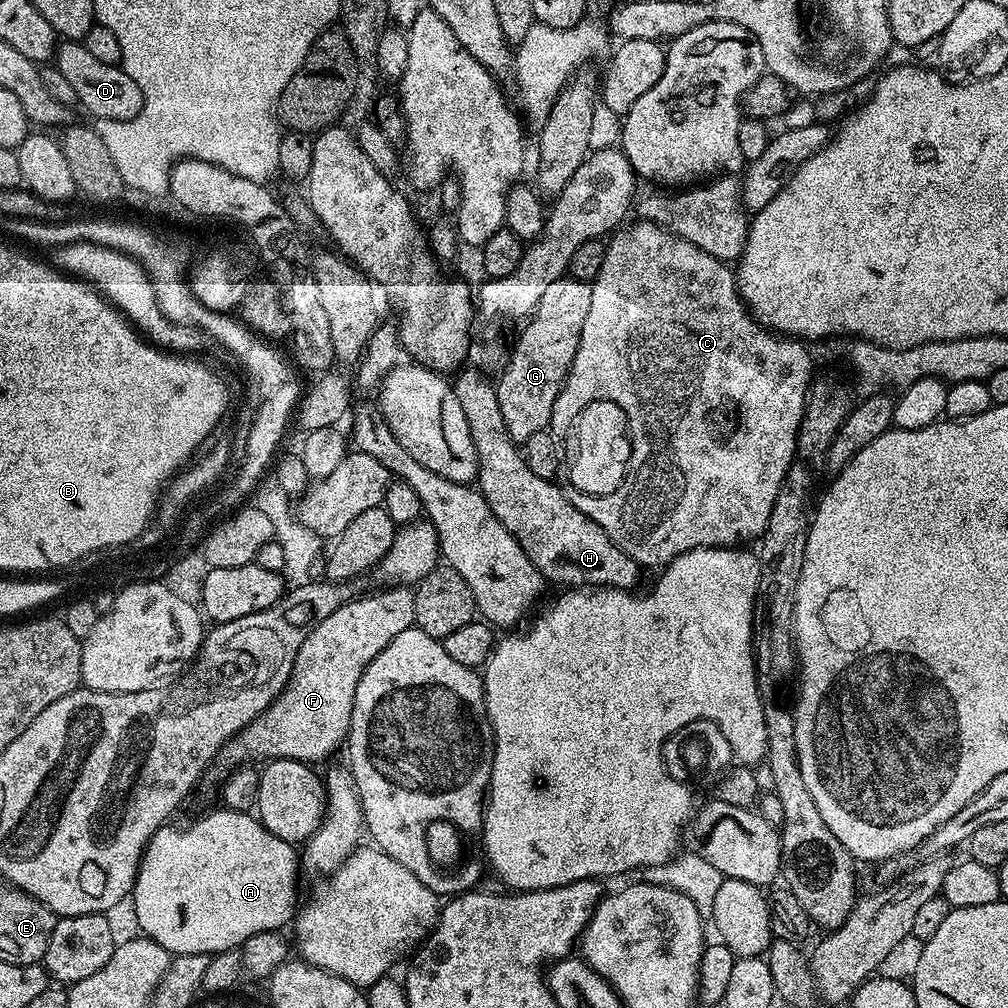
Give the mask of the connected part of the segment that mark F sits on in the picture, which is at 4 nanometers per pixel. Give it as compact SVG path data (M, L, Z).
M384 586L379 590L381 592L376 592L373 596L360 596L357 600L345 599L344 604L338 606L334 614L330 614L330 618L322 618L322 622L318 622L312 627L310 634L306 634L294 658L286 687L264 711L264 715L251 720L231 741L232 756L240 760L236 762L247 761L244 759L251 752L257 752L263 758L301 760L306 765L316 766L319 765L319 760L326 759L339 744L341 747L347 741L354 710L354 690L358 690L358 682L366 666L370 666L370 662L374 662L374 658L378 658L378 654L382 654L382 650L386 650L386 646L394 642L394 638L398 638L402 630L415 625L415 598L411 587Z

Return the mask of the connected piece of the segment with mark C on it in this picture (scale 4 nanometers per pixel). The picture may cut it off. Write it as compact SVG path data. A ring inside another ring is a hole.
M643 218L637 221L637 224L629 223L621 227L607 241L602 270L598 270L596 279L591 281L590 311L586 314L586 322L582 322L582 338L578 342L578 351L574 354L568 376L554 402L550 428L556 434L561 434L560 432L567 428L569 431L575 425L581 410L595 400L606 399L617 403L625 412L631 452L628 470L621 485L605 496L583 493L569 482L561 483L560 489L575 508L598 522L598 526L606 530L609 538L627 556L634 558L641 566L649 564L656 570L695 548L726 548L747 545L747 540L759 541L760 535L766 530L766 522L770 522L774 498L778 498L778 490L783 486L796 456L796 439L804 417L804 403L808 397L808 385L813 383L814 375L812 376L812 356L808 353L809 345L799 339L777 334L771 328L765 328L740 299L735 271L725 261L706 254L706 250L694 246L692 242L686 242L681 236L675 236L661 224L654 224Z

